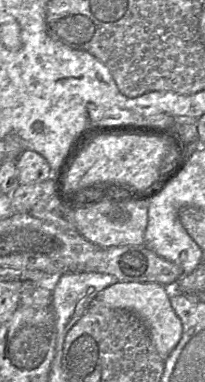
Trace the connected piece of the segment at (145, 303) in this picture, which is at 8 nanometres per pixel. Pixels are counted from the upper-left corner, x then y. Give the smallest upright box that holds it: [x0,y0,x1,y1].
[90,281,182,360]

